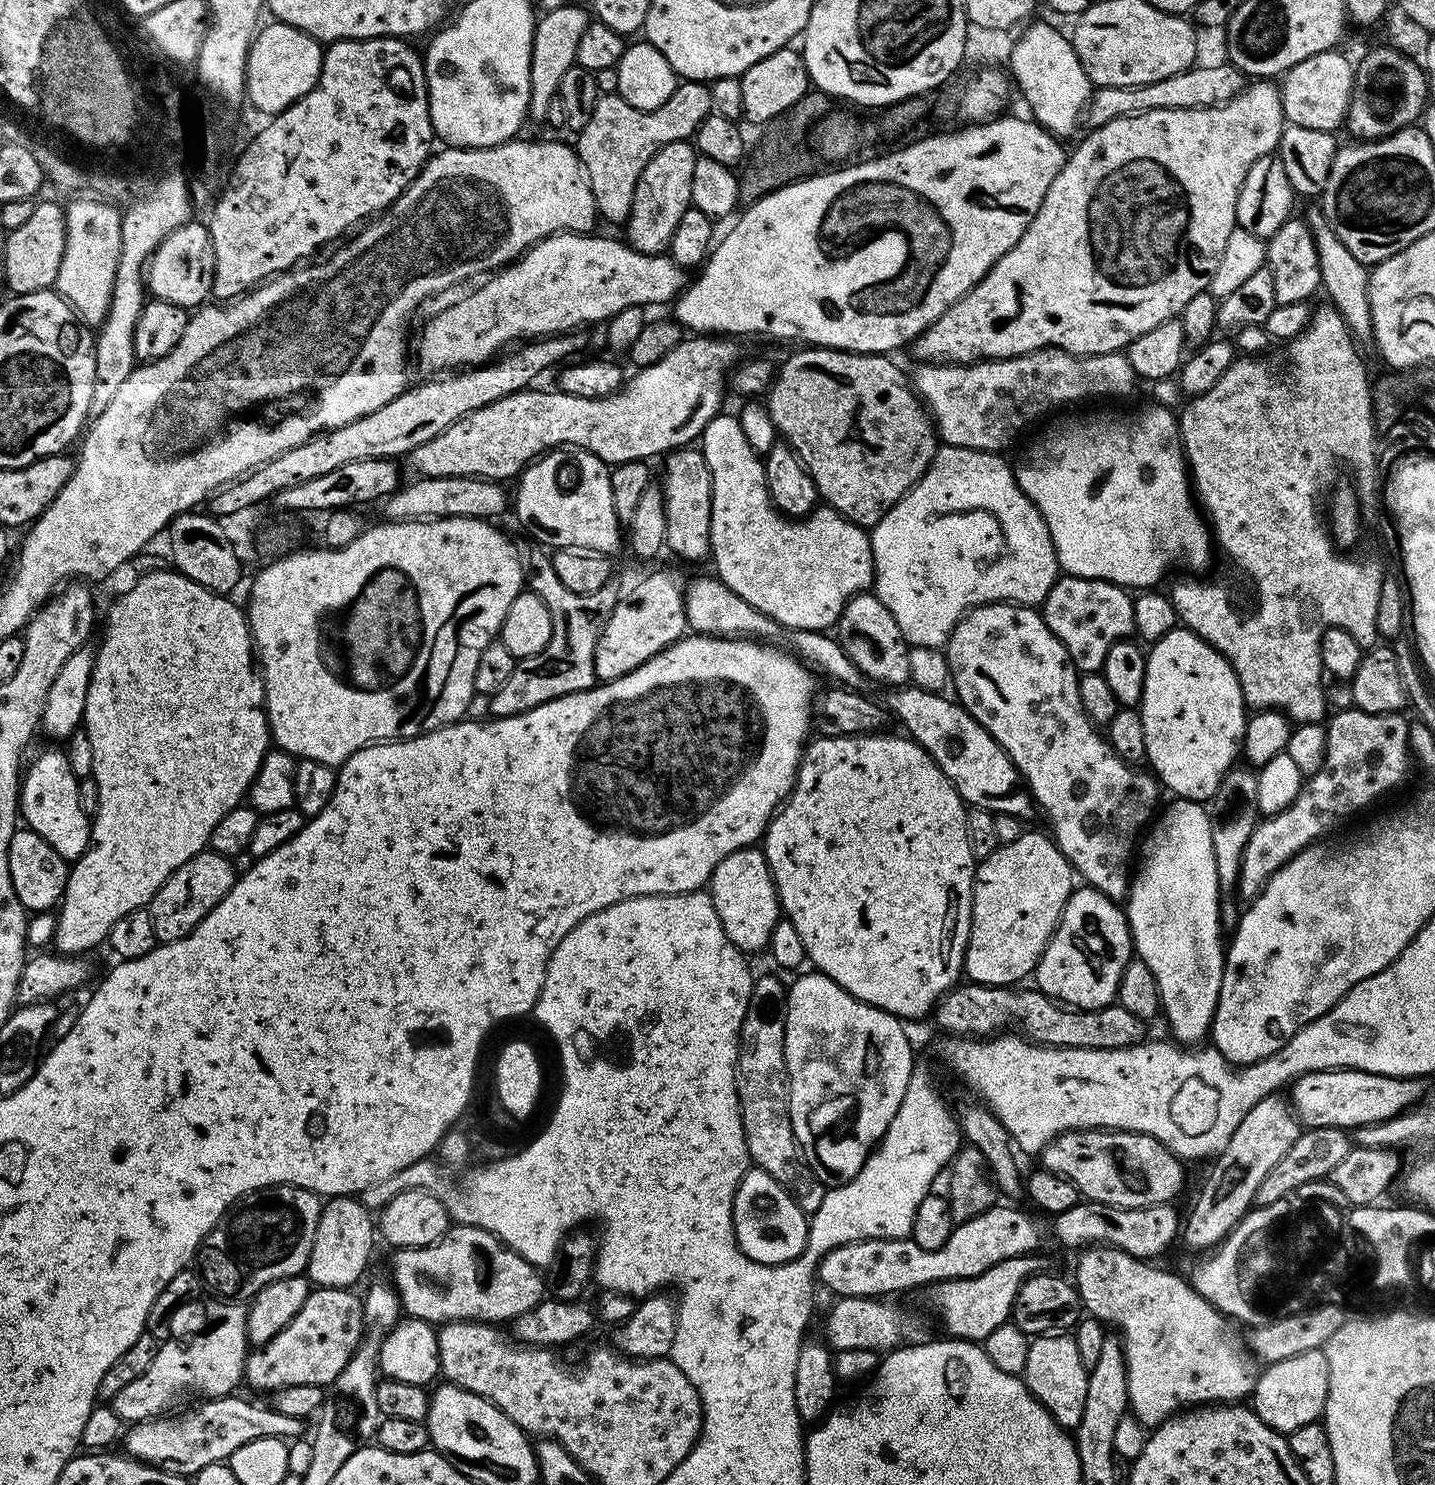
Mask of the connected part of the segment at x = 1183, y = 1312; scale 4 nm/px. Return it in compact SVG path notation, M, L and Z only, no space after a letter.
M1088 1246L1080 1254L1074 1283L1083 1311L1105 1325L1113 1324L1117 1328L1113 1329L1122 1337L1124 1361L1128 1367L1130 1412L1142 1425L1158 1425L1193 1406L1215 1406L1251 1397L1256 1387L1257 1361L1249 1354L1241 1337L1239 1340L1232 1333L1232 1324L1225 1315L1204 1300L1185 1277L1183 1280L1164 1268L1151 1268L1151 1263L1134 1258L1121 1248Z

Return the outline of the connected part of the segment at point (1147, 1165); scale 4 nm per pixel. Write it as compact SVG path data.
M1064 1132L1045 1146L1042 1159L1044 1169L1065 1176L1080 1191L1081 1197L1093 1204L1145 1208L1175 1201L1175 1196L1184 1188L1185 1165L1180 1157L1153 1136L1141 1132Z

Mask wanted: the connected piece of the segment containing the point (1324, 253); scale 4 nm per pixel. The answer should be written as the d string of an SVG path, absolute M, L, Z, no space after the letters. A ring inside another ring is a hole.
M1319 207L1309 210L1308 216L1306 215L1306 223L1316 242L1320 283L1323 291L1328 291L1328 296L1332 299L1329 300L1331 307L1337 308L1342 314L1342 318L1348 329L1352 331L1353 337L1371 337L1372 319L1370 318L1370 302L1368 301L1369 269L1362 262L1358 262L1358 258L1354 258L1354 254L1350 254L1350 250L1346 250L1346 246L1342 246L1338 234L1334 234L1330 222Z

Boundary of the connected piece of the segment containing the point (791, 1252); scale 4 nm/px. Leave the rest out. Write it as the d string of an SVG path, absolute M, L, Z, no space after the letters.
M755 1166L749 1167L748 1173L742 1178L742 1182L734 1194L734 1206L732 1207L732 1225L734 1226L734 1234L736 1235L736 1241L738 1242L740 1250L746 1254L746 1258L750 1258L751 1260L763 1260L765 1262L787 1262L789 1260L795 1260L802 1251L802 1242L807 1241L808 1239L809 1223L809 1217L795 1204L794 1198L782 1185L779 1184L779 1182L777 1182L764 1169Z

